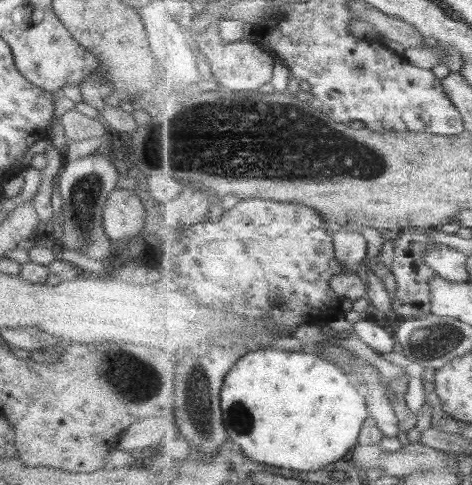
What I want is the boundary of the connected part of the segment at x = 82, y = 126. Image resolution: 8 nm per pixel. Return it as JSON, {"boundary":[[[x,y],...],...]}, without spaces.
{"boundary":[[[70,109],[61,117],[67,140],[87,140],[103,135],[108,129],[100,118],[89,117],[77,109]]]}

